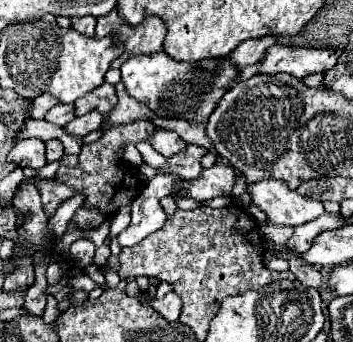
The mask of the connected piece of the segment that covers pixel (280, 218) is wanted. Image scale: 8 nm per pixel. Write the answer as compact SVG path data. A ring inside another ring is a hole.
M262 179L250 183L248 193L252 203L256 203L268 215L268 223L296 227L320 217L324 211L320 201L300 195L278 179Z

